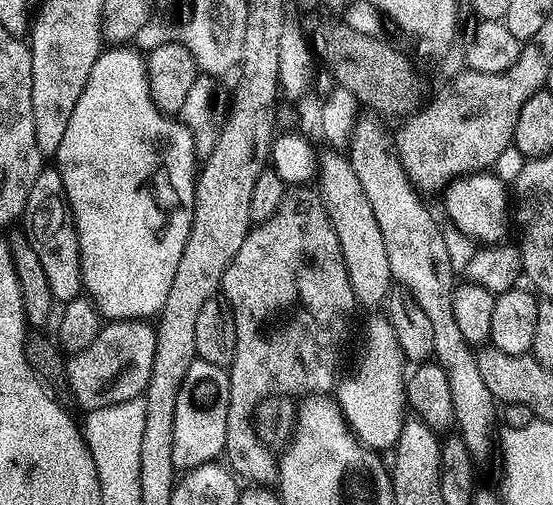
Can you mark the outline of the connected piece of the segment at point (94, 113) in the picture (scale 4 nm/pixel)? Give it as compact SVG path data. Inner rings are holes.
M108 48L98 56L94 68L90 68L90 80L86 80L86 88L82 88L82 96L78 96L78 104L70 116L70 125L66 127L66 133L62 136L62 144L54 159L54 169L62 176L68 207L72 209L72 219L78 232L80 271L87 297L91 298L96 309L108 320L155 319L162 304L166 304L170 284L174 284L174 271L178 268L178 259L182 256L186 240L190 236L194 220L198 156L194 152L193 140L188 129L175 117L163 114L154 104L148 87L148 68L141 51L135 48Z

